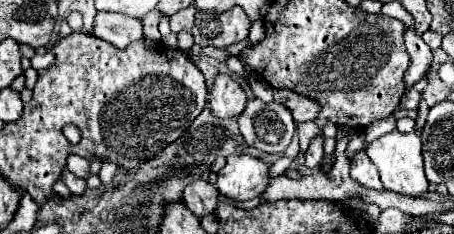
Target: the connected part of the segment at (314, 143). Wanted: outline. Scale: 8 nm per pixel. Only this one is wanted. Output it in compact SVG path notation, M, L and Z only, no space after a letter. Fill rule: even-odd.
M313 137L307 149L307 167L319 167L323 161L323 137Z

